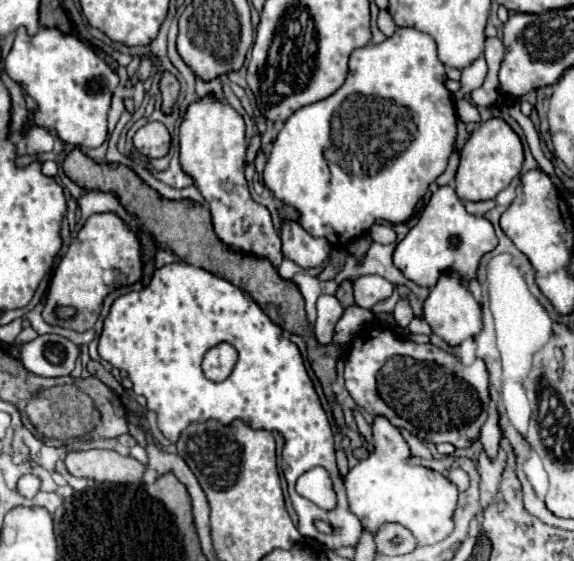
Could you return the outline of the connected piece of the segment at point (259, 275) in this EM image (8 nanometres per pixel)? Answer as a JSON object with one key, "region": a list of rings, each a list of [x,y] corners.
{"region":[[[74,147],[68,157],[64,159],[64,171],[66,175],[76,181],[80,187],[84,189],[98,189],[98,191],[112,191],[116,193],[116,197],[120,199],[120,203],[136,217],[142,219],[144,227],[152,233],[152,237],[160,243],[160,245],[168,245],[174,255],[178,259],[182,259],[188,265],[196,265],[202,267],[226,281],[230,281],[232,285],[240,287],[244,293],[248,293],[264,311],[266,315],[280,325],[282,329],[300,335],[306,341],[308,347],[308,359],[310,365],[316,373],[316,377],[320,379],[326,399],[334,411],[334,417],[338,421],[338,425],[342,427],[342,407],[334,397],[332,391],[332,383],[336,381],[336,361],[340,357],[340,347],[336,343],[330,345],[322,345],[316,341],[314,331],[306,319],[306,309],[304,309],[304,297],[300,295],[300,289],[294,281],[286,281],[278,275],[278,271],[274,269],[274,265],[264,259],[264,257],[254,257],[242,251],[234,251],[230,249],[226,243],[220,241],[220,237],[214,233],[212,227],[212,213],[208,209],[204,209],[202,205],[194,203],[194,201],[170,201],[160,197],[160,193],[156,193],[156,189],[152,189],[146,181],[142,181],[130,167],[126,165],[116,165],[116,163],[94,163],[90,157],[86,157],[78,147]]]}

